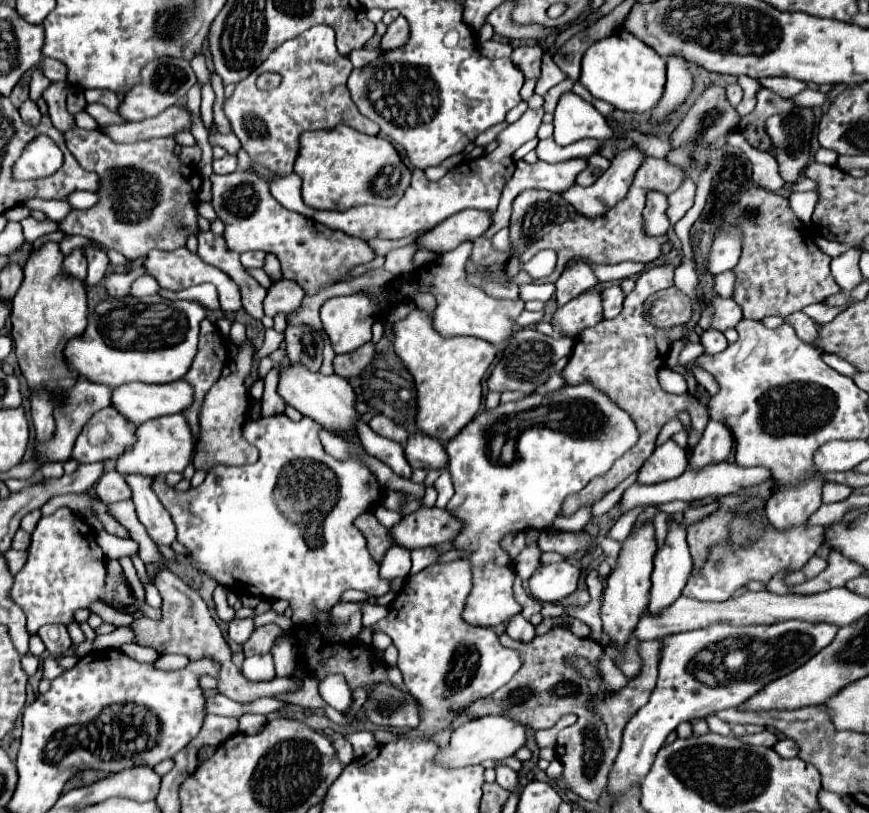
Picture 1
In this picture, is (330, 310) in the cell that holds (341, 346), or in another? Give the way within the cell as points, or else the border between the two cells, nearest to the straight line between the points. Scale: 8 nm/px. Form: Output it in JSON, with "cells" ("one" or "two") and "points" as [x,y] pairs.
{"cells":"one","points":[[349,332],[347,318]]}

